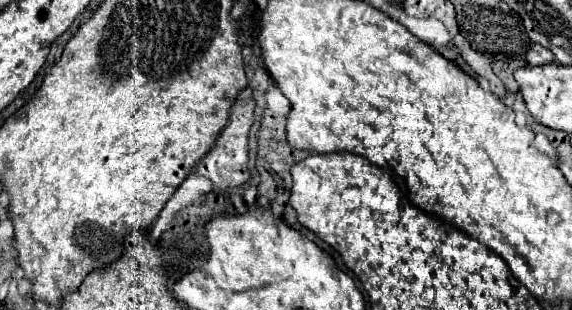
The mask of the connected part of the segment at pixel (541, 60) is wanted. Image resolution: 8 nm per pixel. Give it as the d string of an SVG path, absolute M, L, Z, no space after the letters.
M534 45L528 55L526 55L527 63L530 65L544 65L544 63L552 63L554 57L552 57L552 51L542 47L542 45Z

